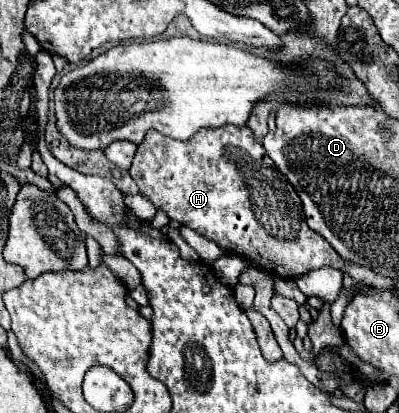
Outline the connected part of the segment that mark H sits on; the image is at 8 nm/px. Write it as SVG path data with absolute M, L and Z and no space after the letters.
M211 128L201 130L197 136L181 142L169 136L163 136L157 130L149 130L145 140L137 146L133 166L129 170L131 178L139 186L139 194L155 204L155 208L163 210L169 220L177 220L183 226L189 226L197 234L215 242L225 254L235 254L245 258L249 266L259 270L269 270L273 264L275 270L283 270L287 280L295 280L309 270L331 266L345 274L347 264L329 248L329 242L307 226L303 204L299 194L293 190L289 180L277 170L273 160L267 156L263 144L253 136L253 132L245 128Z

